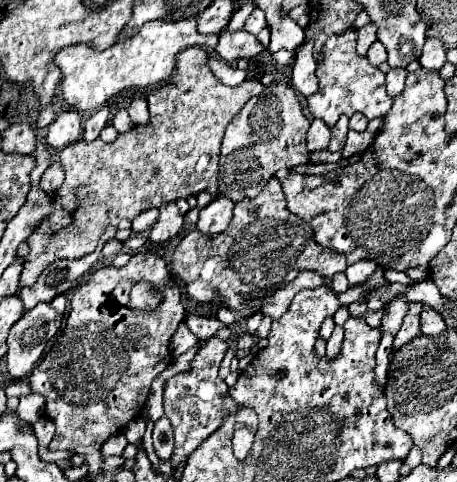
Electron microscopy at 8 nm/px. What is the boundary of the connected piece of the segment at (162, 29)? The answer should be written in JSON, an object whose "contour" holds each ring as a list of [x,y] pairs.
{"contour":[[[196,18],[182,20],[156,20],[144,24],[138,34],[118,40],[114,46],[106,50],[96,50],[92,44],[74,44],[70,48],[62,48],[56,54],[56,66],[62,70],[62,96],[64,102],[74,106],[80,112],[98,110],[110,96],[118,94],[126,88],[144,88],[166,80],[174,66],[180,50],[190,46],[210,46],[214,48],[218,36],[204,36],[196,30]]]}

